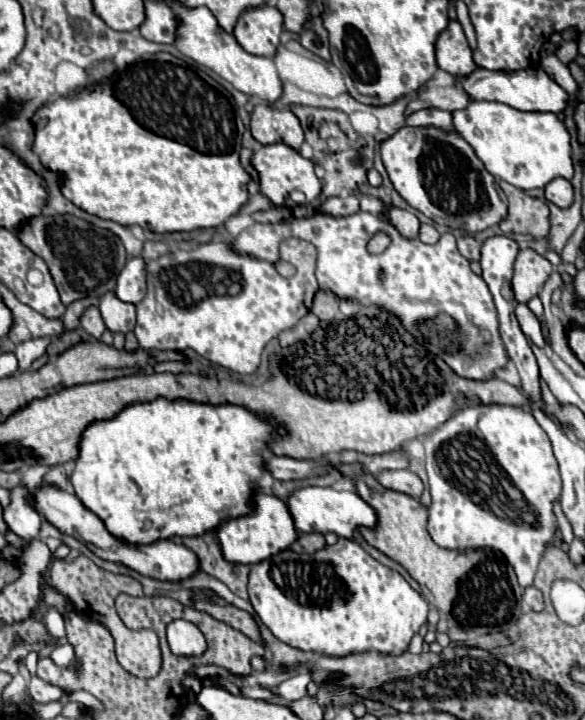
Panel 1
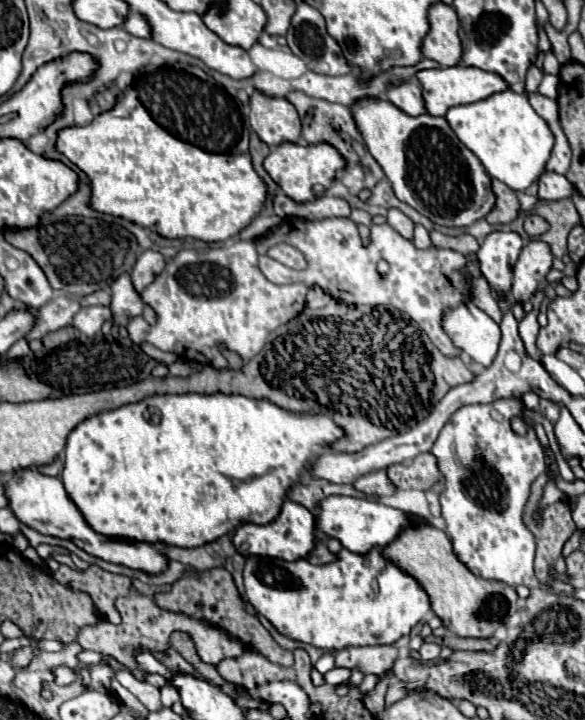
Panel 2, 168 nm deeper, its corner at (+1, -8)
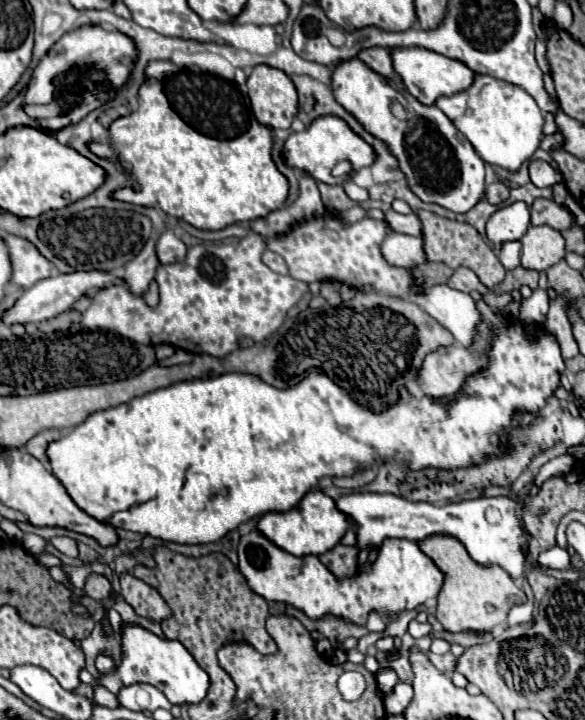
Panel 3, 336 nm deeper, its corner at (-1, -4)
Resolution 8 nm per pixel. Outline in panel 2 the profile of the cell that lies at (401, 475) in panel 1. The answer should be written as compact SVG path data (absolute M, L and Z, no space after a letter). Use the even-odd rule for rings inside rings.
M384 470L370 472L370 474L362 476L362 478L358 478L352 486L354 486L358 492L376 494L376 496L392 496L392 494L396 492Z

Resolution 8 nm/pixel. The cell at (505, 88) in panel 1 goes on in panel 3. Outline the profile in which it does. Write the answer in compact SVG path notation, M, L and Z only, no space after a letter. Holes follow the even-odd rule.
M424 48L394 50L392 64L394 64L396 74L402 78L404 88L426 106L434 106L436 100L442 96L452 96L452 94L464 92L474 82L474 72L468 66L464 66L462 62L456 62L452 58L444 58L442 54L436 54L432 50L424 50Z

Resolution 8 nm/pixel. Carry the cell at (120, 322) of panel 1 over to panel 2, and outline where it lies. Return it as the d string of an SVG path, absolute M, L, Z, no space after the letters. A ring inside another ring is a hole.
M130 272L116 278L110 288L112 288L112 304L110 304L110 308L112 308L116 324L124 326L128 322L128 318L134 318L134 316L142 314L144 302L142 302L142 296L134 290Z

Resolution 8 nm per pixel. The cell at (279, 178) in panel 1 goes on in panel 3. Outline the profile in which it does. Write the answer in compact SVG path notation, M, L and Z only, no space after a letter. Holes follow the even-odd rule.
M316 118L316 122L312 122L312 126L308 126L304 132L300 132L300 134L294 132L288 136L288 140L284 142L284 148L282 148L282 158L284 158L286 166L298 168L318 182L340 184L338 178L330 176L330 170L338 162L348 160L352 164L352 168L356 170L362 166L370 166L374 162L376 154L372 154L372 148L360 136L352 134L348 124L340 122L340 118Z

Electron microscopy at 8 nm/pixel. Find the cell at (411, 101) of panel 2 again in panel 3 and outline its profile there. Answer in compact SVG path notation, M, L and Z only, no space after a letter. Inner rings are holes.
M364 50L364 54L358 56L368 68L372 68L376 74L384 76L386 80L390 82L400 82L398 74L394 72L394 66L392 66L392 58L390 58L390 52L388 50Z

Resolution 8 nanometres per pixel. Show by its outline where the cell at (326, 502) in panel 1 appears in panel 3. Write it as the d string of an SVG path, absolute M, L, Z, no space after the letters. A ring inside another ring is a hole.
M358 492L340 496L336 500L336 508L346 514L346 518L356 526L356 546L360 550L358 562L366 562L370 550L378 550L386 538L404 538L418 542L432 534L448 534L458 538L478 564L500 564L514 580L522 578L524 574L524 550L530 542L530 536L524 532L514 512L516 500L508 496L476 498L434 506L428 502L410 502L394 494Z

